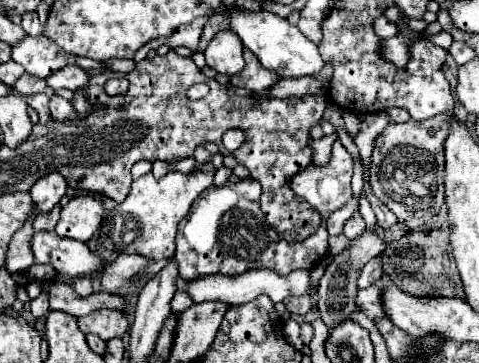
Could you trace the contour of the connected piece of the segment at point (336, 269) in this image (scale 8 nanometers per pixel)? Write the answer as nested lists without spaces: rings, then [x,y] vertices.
[[[400,221],[390,227],[390,229],[384,229],[380,227],[378,223],[374,225],[374,229],[368,229],[366,227],[366,233],[362,233],[362,237],[356,237],[352,239],[352,245],[350,249],[344,249],[340,255],[332,257],[330,263],[326,265],[326,271],[324,271],[324,277],[320,279],[320,287],[316,291],[318,295],[318,311],[320,311],[320,317],[322,321],[328,325],[328,329],[334,329],[336,325],[340,325],[342,321],[346,321],[350,317],[352,311],[356,311],[356,305],[354,305],[354,299],[356,299],[356,291],[358,291],[358,285],[356,285],[356,279],[360,275],[360,269],[374,257],[378,257],[390,243],[398,241],[400,237],[408,235],[410,229],[406,225],[402,225]]]

